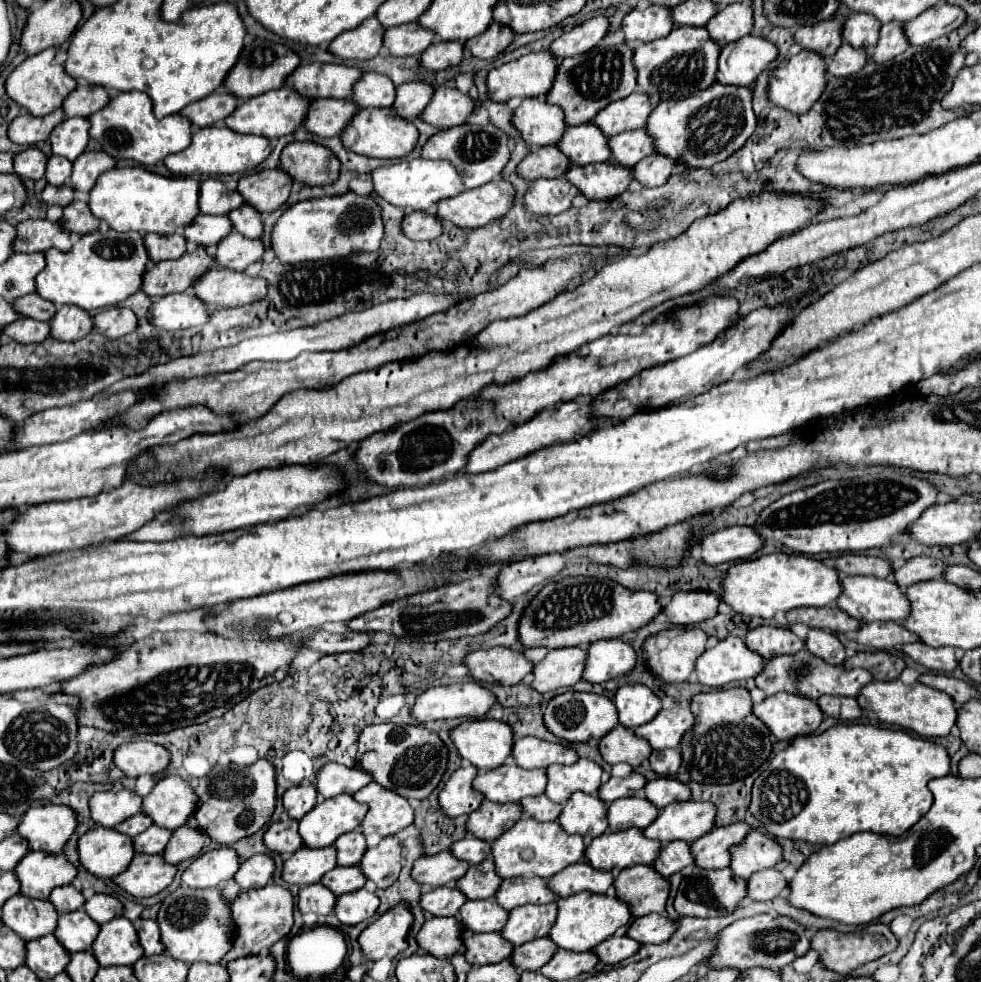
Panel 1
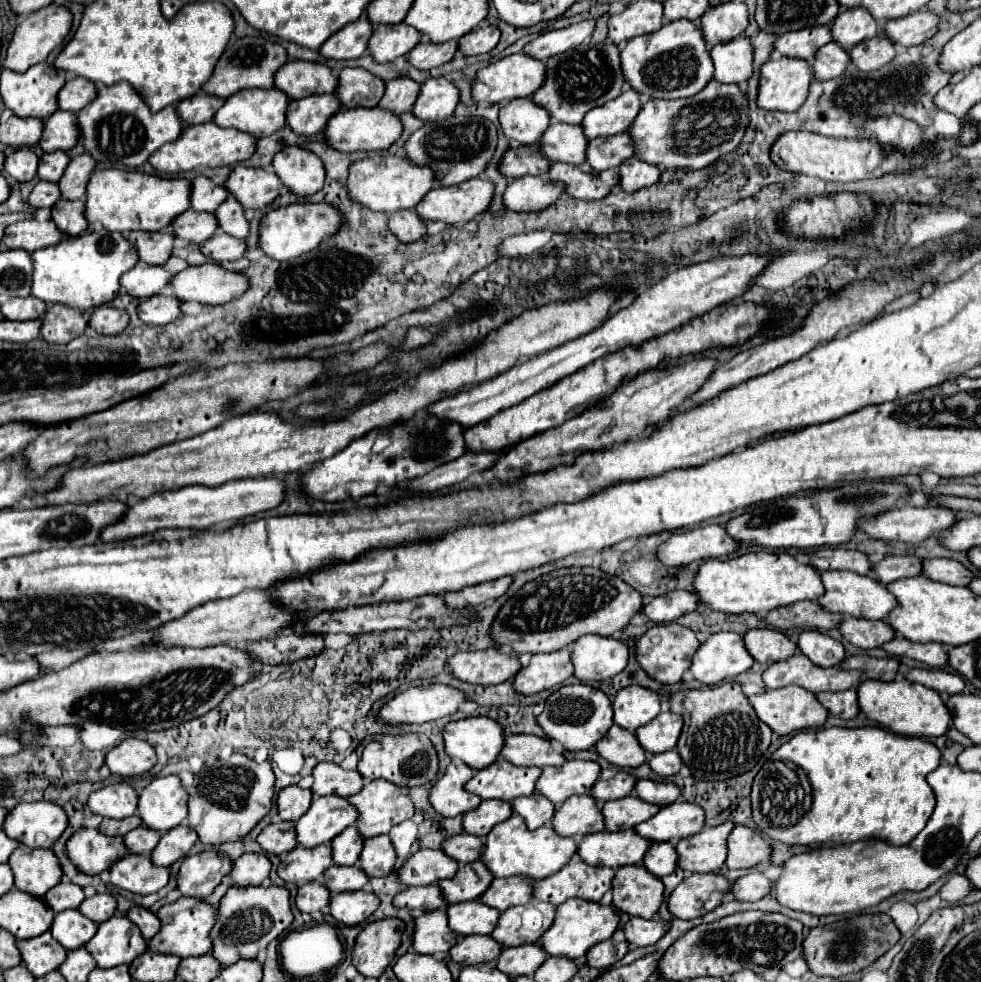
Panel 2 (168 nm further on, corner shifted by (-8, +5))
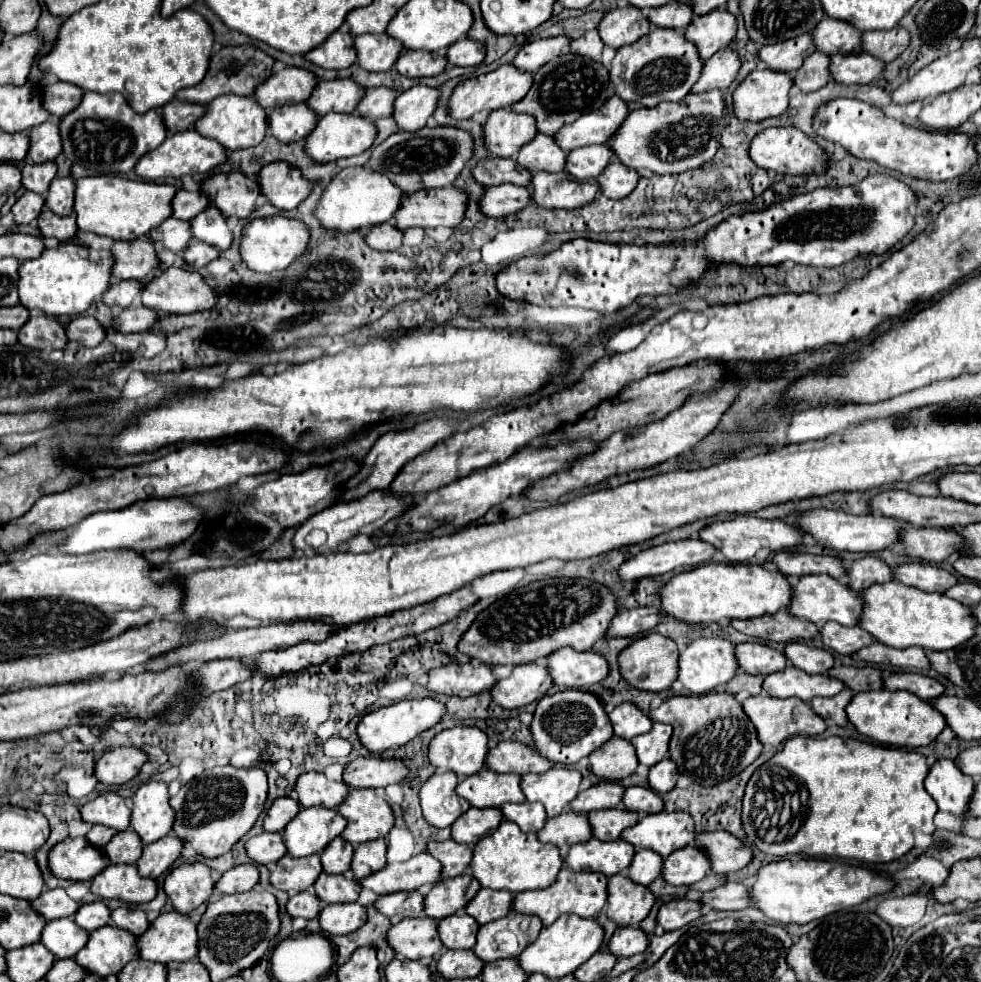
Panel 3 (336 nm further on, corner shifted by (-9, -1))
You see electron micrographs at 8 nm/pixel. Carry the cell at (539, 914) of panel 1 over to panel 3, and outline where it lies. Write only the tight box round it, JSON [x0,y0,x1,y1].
[474,911,544,963]

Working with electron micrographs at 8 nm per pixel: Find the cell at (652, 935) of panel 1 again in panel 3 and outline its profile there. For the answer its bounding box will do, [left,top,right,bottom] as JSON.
[608,927,648,957]

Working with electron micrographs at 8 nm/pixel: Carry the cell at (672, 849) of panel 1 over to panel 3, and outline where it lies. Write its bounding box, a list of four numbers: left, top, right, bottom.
[628,851,662,887]

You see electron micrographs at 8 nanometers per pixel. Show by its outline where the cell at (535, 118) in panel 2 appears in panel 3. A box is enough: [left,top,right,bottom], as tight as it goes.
[484,109,538,157]

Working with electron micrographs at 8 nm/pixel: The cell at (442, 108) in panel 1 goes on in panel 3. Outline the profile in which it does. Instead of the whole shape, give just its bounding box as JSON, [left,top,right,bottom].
[394,85,440,131]

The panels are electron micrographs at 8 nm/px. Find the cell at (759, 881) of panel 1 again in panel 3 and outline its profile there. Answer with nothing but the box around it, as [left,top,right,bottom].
[702,883,750,911]

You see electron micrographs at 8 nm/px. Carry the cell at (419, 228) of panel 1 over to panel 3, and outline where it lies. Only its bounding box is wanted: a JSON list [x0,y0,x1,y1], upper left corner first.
[366,221,404,251]

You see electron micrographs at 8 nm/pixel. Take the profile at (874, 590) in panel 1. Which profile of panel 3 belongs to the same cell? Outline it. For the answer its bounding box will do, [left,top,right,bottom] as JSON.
[788,575,862,627]

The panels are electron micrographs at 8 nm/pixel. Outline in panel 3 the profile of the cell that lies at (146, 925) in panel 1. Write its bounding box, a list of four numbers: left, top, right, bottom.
[112,907,150,935]

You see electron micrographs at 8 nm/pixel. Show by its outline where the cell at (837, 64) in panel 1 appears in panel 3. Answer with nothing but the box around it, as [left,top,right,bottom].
[794,51,830,93]

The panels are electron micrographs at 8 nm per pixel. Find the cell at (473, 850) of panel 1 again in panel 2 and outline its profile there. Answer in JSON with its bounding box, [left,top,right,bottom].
[441,833,483,865]

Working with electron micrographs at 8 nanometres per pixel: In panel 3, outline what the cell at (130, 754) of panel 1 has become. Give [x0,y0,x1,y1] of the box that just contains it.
[94,747,148,785]

